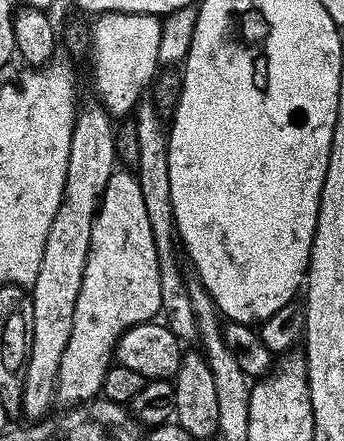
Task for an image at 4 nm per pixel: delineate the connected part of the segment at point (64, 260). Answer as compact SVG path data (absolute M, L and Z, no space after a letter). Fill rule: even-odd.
M95 105L74 120L74 133L70 156L68 157L68 173L64 197L60 201L60 209L52 221L52 229L48 233L48 241L44 249L44 261L40 263L40 273L36 275L34 286L28 291L28 315L30 318L30 360L26 366L26 384L24 385L24 401L22 409L27 420L41 420L50 410L50 401L56 395L60 357L68 343L72 331L72 313L76 313L76 297L80 297L80 281L84 281L84 265L90 252L92 241L92 225L98 215L98 205L108 185L110 175L116 169L116 152L114 149L115 128L110 128L111 116L101 106Z

